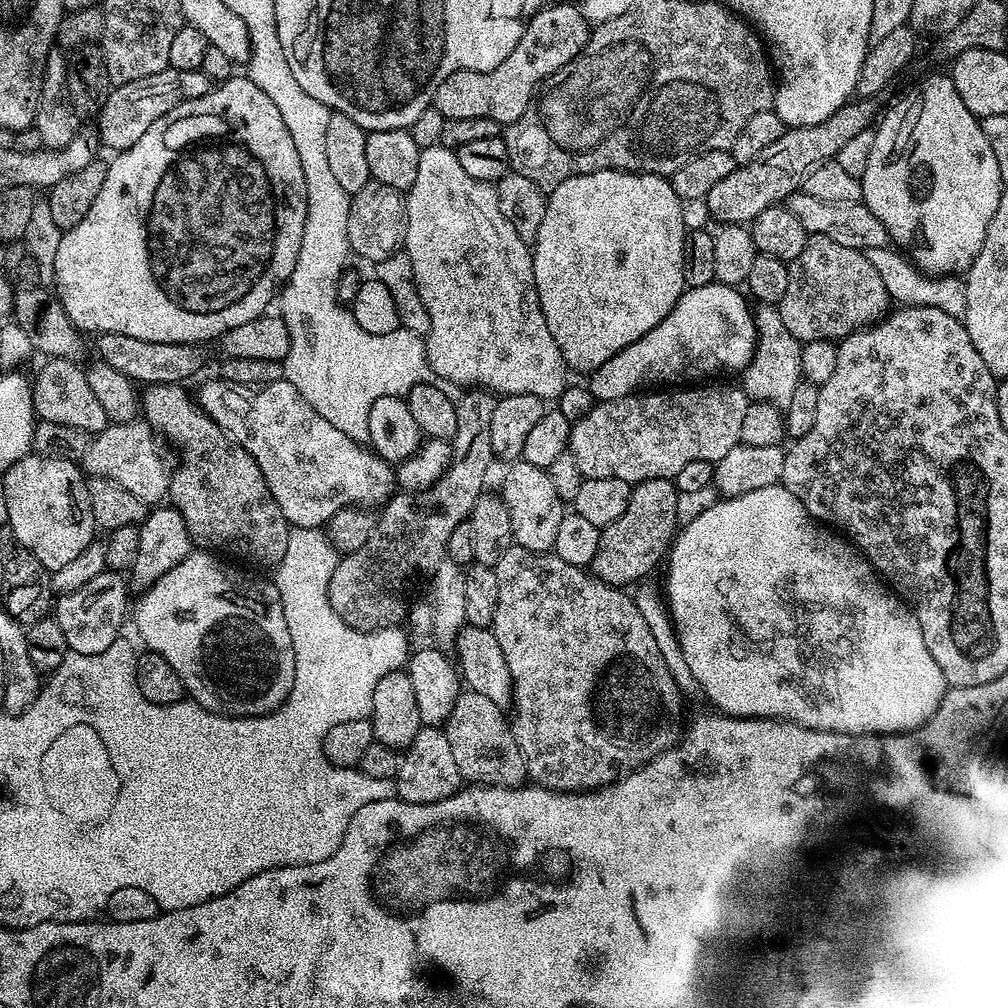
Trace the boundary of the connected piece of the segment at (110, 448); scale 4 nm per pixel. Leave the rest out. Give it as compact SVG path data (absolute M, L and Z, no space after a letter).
M112 422L104 431L95 433L83 454L82 468L89 477L112 480L134 494L137 501L144 503L145 500L148 506L152 506L169 495L170 467L160 457L160 448L152 437L153 425L136 423Z

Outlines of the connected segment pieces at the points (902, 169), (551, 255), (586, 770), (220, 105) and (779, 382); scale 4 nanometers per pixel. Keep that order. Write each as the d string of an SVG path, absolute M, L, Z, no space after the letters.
M948 74L926 77L917 88L910 89L883 116L884 113L879 117L878 123L875 125L874 150L870 150L870 162L866 162L866 174L860 177L860 185L864 195L862 203L870 210L870 214L874 214L874 218L878 218L882 222L882 226L886 226L889 241L893 245L897 244L898 247L905 248L906 251L904 252L907 258L916 267L921 268L923 272L934 276L967 273L968 268L974 262L974 258L978 258L978 254L982 250L986 230L990 226L990 218L994 218L994 214L998 210L998 202L1002 191L998 162L994 159L994 150L990 150L990 144L986 142L986 134L982 130L980 120L974 114L970 114L970 110L966 110L966 102L962 102L958 90L954 90L954 82L951 75Z
M613 168L566 178L548 196L546 214L532 248L538 302L573 373L591 374L606 358L618 354L642 334L654 330L670 314L686 290L682 278L682 246L686 235L682 201L667 176L619 172Z
M515 546L505 550L502 558L494 565L498 578L498 606L494 606L494 618L491 630L494 638L498 638L498 646L502 646L502 654L506 656L506 666L510 668L512 679L512 702L510 705L510 723L514 742L518 742L518 750L524 759L524 772L533 785L542 788L553 788L556 792L581 792L603 786L617 775L616 767L620 764L620 748L652 748L660 750L669 743L672 736L671 724L680 712L681 693L678 691L670 670L666 670L666 662L658 651L658 645L650 634L650 626L638 614L638 606L631 595L628 596L623 587L608 584L600 580L591 571L581 565L571 564L557 556L555 551L531 552Z
M233 75L231 80L217 83L211 92L202 94L202 98L174 106L174 110L170 110L170 114L162 114L162 118L158 118L158 122L154 122L154 126L150 126L134 146L115 153L111 158L113 160L107 161L106 182L102 182L102 190L98 198L94 198L94 206L86 210L86 218L82 218L78 226L61 235L54 257L54 284L56 288L60 287L58 299L74 327L84 334L109 332L142 338L146 342L203 345L204 340L223 337L225 332L234 330L234 326L242 326L269 311L268 303L277 299L282 285L294 270L294 262L298 262L308 213L306 174L302 174L302 158L298 158L294 138L290 138L290 130L286 130L286 122L282 122L278 106L274 106L274 102L270 102L270 98L266 98L266 94L258 90L247 75Z
M757 303L754 308L756 321L756 349L750 362L742 370L742 387L744 393L752 400L765 400L775 408L783 410L790 406L790 398L794 395L794 386L801 380L802 341L794 338L790 330L786 330L786 322L782 322L779 307L774 304Z

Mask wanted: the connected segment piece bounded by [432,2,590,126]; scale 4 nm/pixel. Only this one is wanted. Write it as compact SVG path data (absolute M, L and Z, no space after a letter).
M549 2L545 8L540 8L524 25L522 38L518 38L518 46L510 50L510 58L502 62L502 66L494 66L494 70L485 72L455 72L438 86L438 90L432 99L432 107L442 114L445 120L454 118L490 118L502 126L513 124L527 110L532 103L538 86L543 85L549 76L553 76L570 58L574 58L586 46L590 35L590 22L583 16L579 7L573 4L556 4Z

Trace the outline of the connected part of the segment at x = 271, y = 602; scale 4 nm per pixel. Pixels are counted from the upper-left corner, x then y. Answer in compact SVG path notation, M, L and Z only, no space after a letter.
M193 550L188 553L188 557L178 566L171 568L165 576L161 576L154 584L147 589L148 592L140 600L140 605L135 605L136 628L140 631L140 636L145 640L147 647L153 652L157 652L178 674L178 678L184 684L184 691L196 703L203 708L208 708L211 712L219 712L226 716L262 716L266 712L271 712L273 708L279 708L280 704L288 696L294 682L294 662L296 655L290 642L290 630L286 626L286 618L282 610L283 599L275 583L271 579L259 580L256 576L247 576L240 568L235 568L232 564L223 564L219 560L219 555L208 550Z

